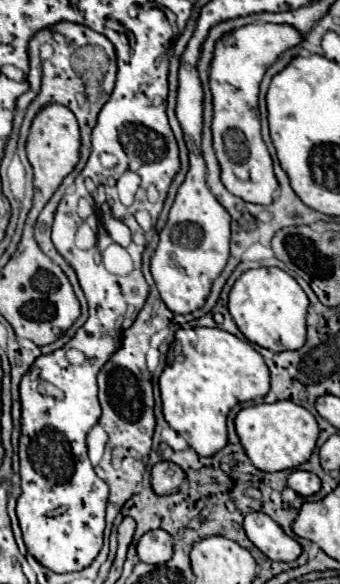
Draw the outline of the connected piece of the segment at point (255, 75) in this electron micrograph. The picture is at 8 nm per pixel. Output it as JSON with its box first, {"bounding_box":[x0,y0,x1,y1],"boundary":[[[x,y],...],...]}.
{"bounding_box":[210,25,300,205],"boundary":[[[244,25],[232,33],[224,33],[214,45],[210,61],[210,91],[212,91],[212,147],[222,171],[224,187],[236,197],[268,205],[274,199],[278,181],[272,173],[272,157],[260,135],[258,91],[266,69],[288,47],[300,43],[300,33],[290,25]]]}

